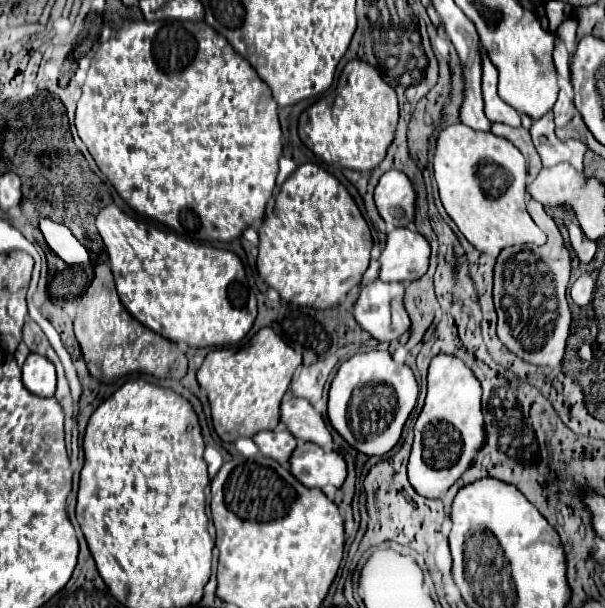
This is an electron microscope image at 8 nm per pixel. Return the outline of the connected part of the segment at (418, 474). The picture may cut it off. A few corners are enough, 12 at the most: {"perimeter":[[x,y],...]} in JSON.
{"perimeter":[[431,359],[407,465],[441,497],[485,443],[481,383]]}

